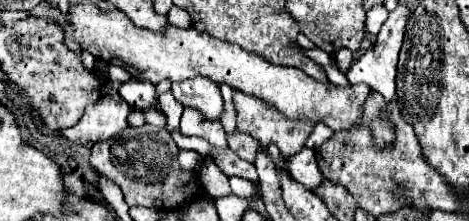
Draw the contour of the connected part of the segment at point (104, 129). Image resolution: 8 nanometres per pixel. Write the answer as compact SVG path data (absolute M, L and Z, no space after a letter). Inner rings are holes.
M118 94L102 96L94 104L88 104L80 122L72 128L66 128L62 134L78 142L100 142L110 140L122 130L130 128L128 114L132 108Z

